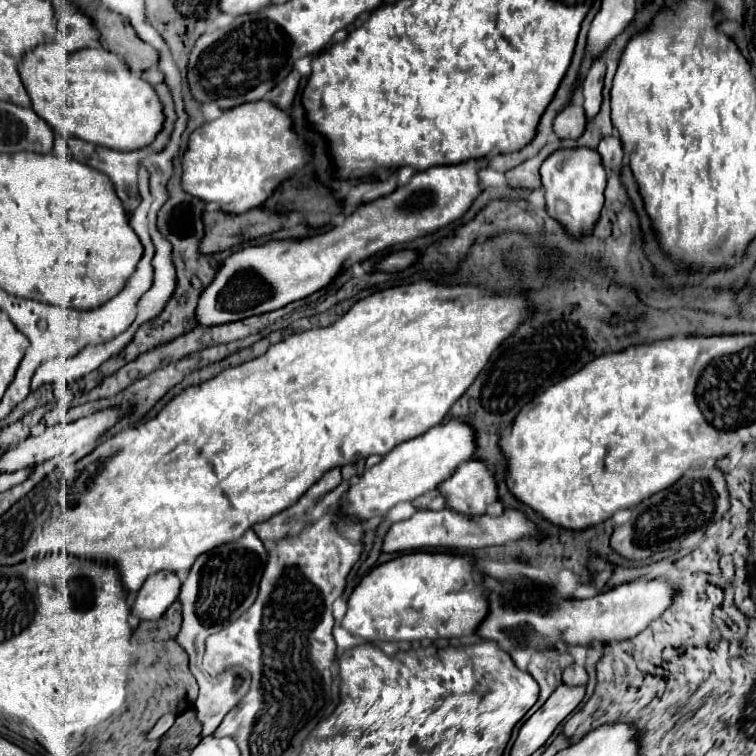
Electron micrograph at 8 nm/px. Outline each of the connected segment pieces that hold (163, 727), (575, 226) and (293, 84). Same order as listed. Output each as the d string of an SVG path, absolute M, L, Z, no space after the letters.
M165 714L165 716L155 724L155 728L149 732L149 740L161 738L173 724L175 724L175 714Z
M575 148L551 154L541 164L541 182L545 188L547 214L555 218L571 236L589 236L599 222L599 214L603 208L603 190L607 184L607 174L601 166L597 150Z
M293 70L289 74L289 78L285 78L285 82L279 82L275 86L275 90L271 90L269 100L275 102L277 106L281 106L281 110L291 110L295 94L299 90L299 82L301 82L301 74L297 70Z

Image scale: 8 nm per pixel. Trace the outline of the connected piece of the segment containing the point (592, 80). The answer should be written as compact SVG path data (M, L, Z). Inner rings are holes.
M601 58L601 62L597 62L597 66L593 66L593 70L589 70L589 76L585 76L585 82L583 82L583 96L585 96L583 108L585 108L587 120L595 118L599 114L603 78L605 78L605 64Z

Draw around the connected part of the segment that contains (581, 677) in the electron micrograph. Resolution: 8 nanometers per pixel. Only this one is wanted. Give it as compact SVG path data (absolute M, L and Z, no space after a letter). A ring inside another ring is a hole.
M569 666L565 672L563 672L563 684L567 686L583 686L587 684L587 672L583 666Z

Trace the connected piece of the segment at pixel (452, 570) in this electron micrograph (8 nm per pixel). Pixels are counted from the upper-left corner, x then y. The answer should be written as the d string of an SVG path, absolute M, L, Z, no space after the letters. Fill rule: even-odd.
M413 552L373 568L353 590L341 622L369 642L461 638L475 632L487 614L485 594L473 582L473 560L451 554Z

